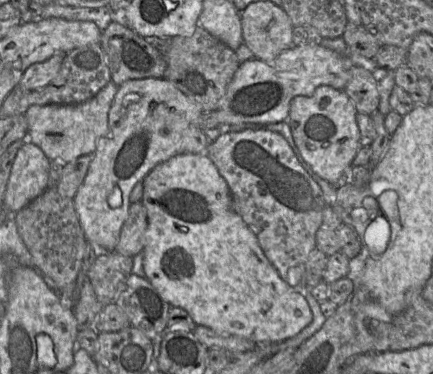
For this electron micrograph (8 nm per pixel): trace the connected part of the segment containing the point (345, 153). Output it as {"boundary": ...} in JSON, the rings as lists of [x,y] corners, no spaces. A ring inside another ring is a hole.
{"boundary":[[[321,85],[311,96],[294,97],[287,122],[296,147],[312,170],[333,185],[344,183],[346,169],[361,147],[357,111],[345,91]]]}

